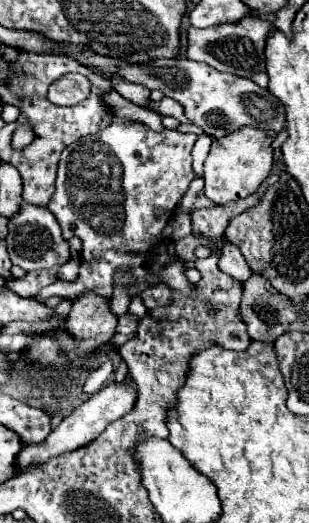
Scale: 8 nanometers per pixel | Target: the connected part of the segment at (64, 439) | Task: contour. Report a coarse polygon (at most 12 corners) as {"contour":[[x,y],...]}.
{"contour":[[132,378],[108,382],[41,444],[24,446],[18,468],[90,444],[134,408]]}

